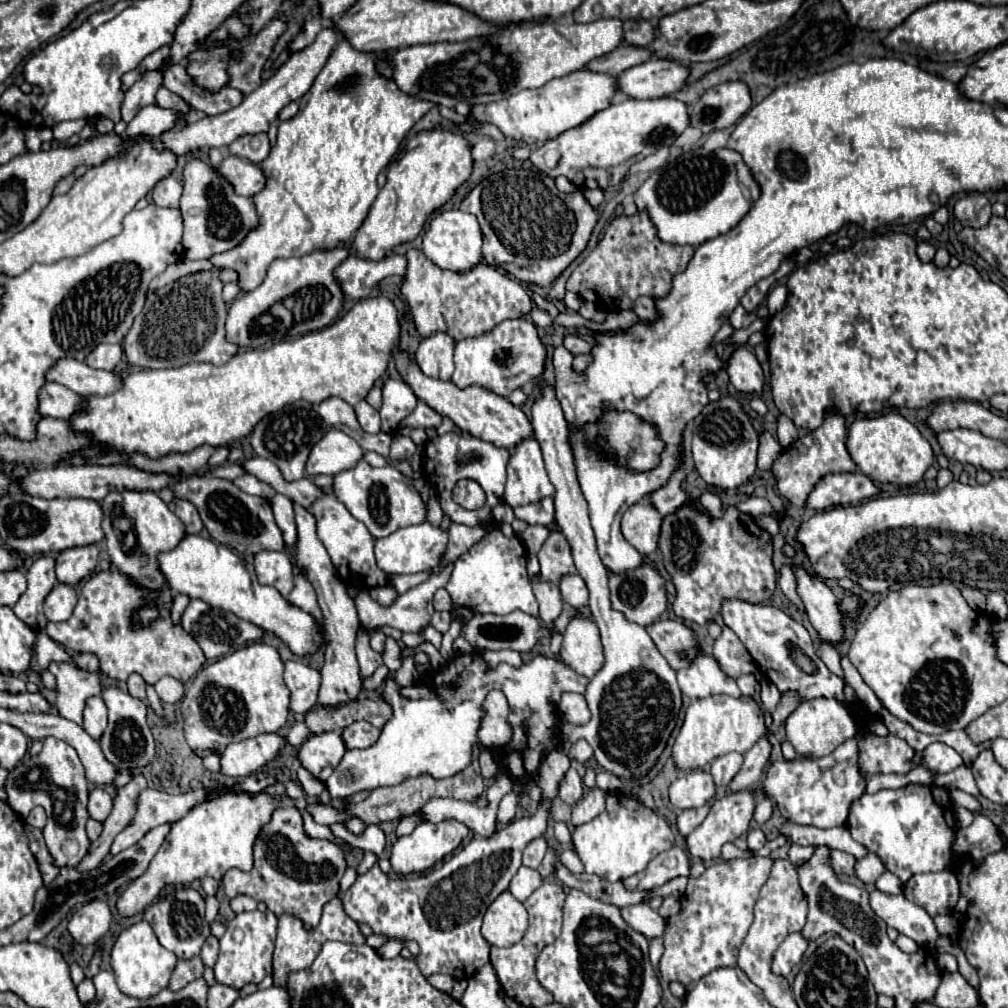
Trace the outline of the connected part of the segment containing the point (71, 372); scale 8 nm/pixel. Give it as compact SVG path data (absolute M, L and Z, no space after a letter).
M63 358L59 360L49 372L49 382L57 382L61 386L67 386L69 390L81 394L81 396L109 396L115 390L123 386L123 380L117 372L107 370L93 370L85 362Z

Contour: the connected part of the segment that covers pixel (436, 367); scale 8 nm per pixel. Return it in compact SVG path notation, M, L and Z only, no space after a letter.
M435 334L429 338L423 338L415 362L421 368L423 374L439 380L451 380L453 374L453 340L447 334Z

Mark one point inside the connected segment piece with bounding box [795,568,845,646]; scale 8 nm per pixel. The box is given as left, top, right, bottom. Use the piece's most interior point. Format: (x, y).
(821, 606)

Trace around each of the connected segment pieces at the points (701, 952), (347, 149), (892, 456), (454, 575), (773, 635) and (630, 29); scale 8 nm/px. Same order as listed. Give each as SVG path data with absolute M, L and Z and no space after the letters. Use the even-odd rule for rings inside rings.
M751 856L751 858L737 858L737 860L727 860L715 866L709 866L699 878L689 878L689 886L685 890L685 896L681 898L681 910L679 914L667 918L667 928L665 928L665 952L659 960L659 972L665 982L681 982L683 986L695 984L699 978L709 974L715 968L723 966L735 966L737 964L737 952L747 936L747 930L753 922L753 906L759 898L759 890L769 878L773 860L771 858L761 858L761 856Z
M341 38L323 70L317 74L309 92L299 100L299 112L291 120L279 124L275 146L271 148L269 156L257 164L267 178L265 188L259 194L251 196L259 214L259 226L255 226L255 230L249 230L247 238L243 238L243 242L235 246L235 250L227 250L209 258L217 268L237 270L237 284L243 292L251 292L263 282L267 268L275 258L305 256L315 250L333 250L339 246L347 246L363 224L379 192L377 174L387 168L387 164L399 150L401 140L407 136L413 124L433 108L431 102L415 100L403 94L391 78L379 76L375 72L375 62L379 62L379 56L357 52L345 38ZM347 76L355 76L353 82L345 88L339 88L337 84L343 82Z
M891 412L879 418L855 420L849 428L847 450L857 464L857 468L877 484L917 484L925 470L933 464L931 444L921 436L921 432L901 414Z
M499 526L491 528L481 542L477 542L469 552L461 554L445 586L455 606L463 606L477 612L509 614L513 610L523 610L537 616L537 600L533 596L531 584L527 580L525 554L521 552L521 540L517 536L507 538Z
M725 600L721 610L723 622L737 634L747 652L751 654L757 668L777 686L781 694L793 690L799 700L811 698L835 698L845 702L843 678L831 674L823 660L813 650L813 640L803 624L789 618L783 610L767 604L747 604L743 600Z
M625 20L623 22L623 40L633 46L647 48L655 38L655 24L647 20Z

